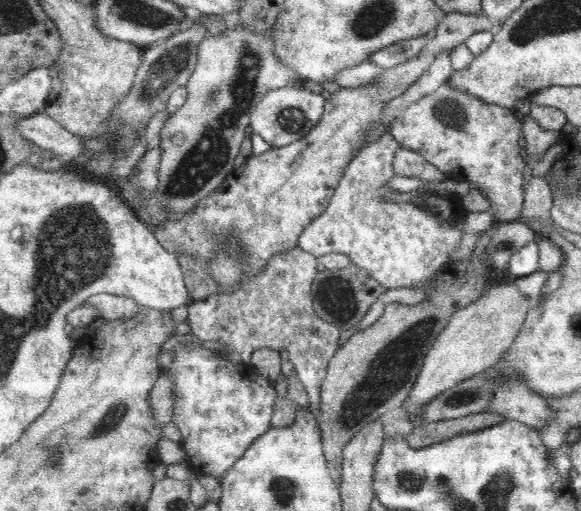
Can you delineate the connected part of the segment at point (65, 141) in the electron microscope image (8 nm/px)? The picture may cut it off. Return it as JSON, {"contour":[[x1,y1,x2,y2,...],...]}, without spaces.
{"contour":[[44,109,17,121,17,130,21,137,42,150,53,151,69,160,77,158,87,148,83,144,85,138,82,135,72,135]]}

